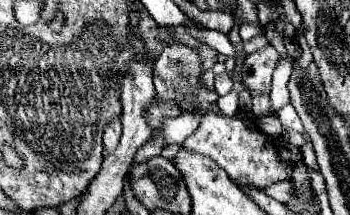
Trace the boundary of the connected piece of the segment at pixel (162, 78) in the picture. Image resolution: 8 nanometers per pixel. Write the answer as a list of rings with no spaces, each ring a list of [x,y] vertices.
[[[171,44],[165,46],[165,50],[157,56],[155,64],[153,64],[153,84],[155,84],[155,92],[159,98],[165,100],[173,100],[177,104],[181,104],[183,112],[207,112],[207,106],[217,102],[217,94],[215,92],[207,92],[201,84],[199,84],[199,76],[203,74],[201,70],[201,60],[199,54],[183,44]]]

